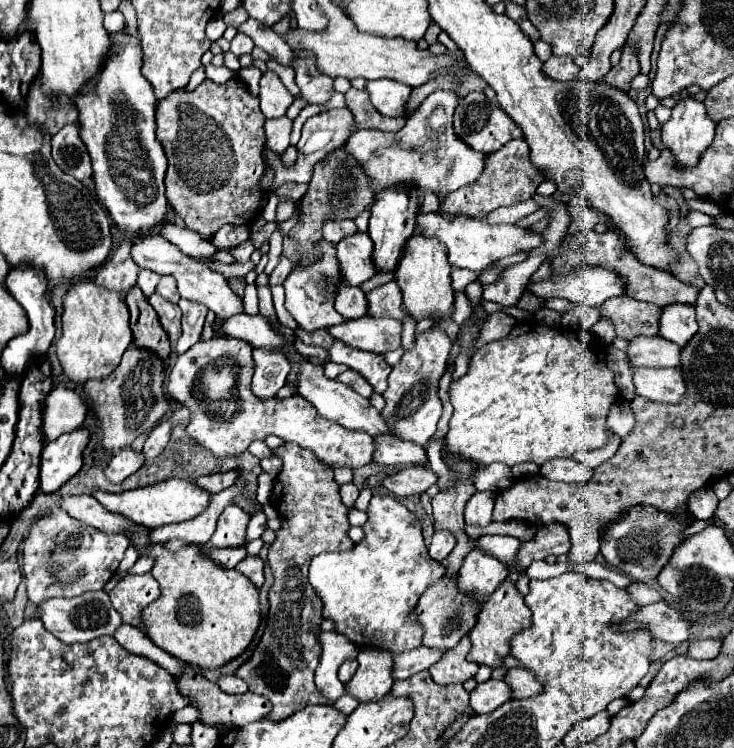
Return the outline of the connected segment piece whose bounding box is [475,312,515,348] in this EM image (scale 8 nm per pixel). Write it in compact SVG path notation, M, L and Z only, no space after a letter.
M493 312L493 314L489 316L489 320L483 324L475 348L481 348L481 346L485 346L487 342L493 342L493 340L503 338L513 326L515 326L515 318L513 318L513 316L509 316L509 314L505 314L505 312Z

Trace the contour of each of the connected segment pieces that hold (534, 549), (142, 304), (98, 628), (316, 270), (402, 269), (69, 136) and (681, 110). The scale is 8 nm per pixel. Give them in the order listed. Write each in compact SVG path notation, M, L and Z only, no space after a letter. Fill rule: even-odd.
M561 524L555 526L543 526L537 532L535 542L527 542L521 544L517 560L523 568L527 568L533 560L543 560L545 556L553 554L553 556L561 556L567 554L571 548L571 538L567 528L563 528Z
M139 286L129 288L125 302L131 312L131 330L133 330L133 342L141 348L153 350L163 360L169 358L171 346L167 340L167 334L157 318L157 312L147 302L147 296L139 290Z
M99 590L91 594L81 594L77 598L49 598L37 606L39 618L55 638L73 644L73 642L89 642L103 634L113 634L115 628L121 624L117 610L111 606L109 596Z
M319 242L319 250L323 250L323 258L311 266L295 266L285 286L285 308L295 318L299 328L313 332L319 328L331 328L335 324L345 322L345 318L333 308L335 290L341 284L339 264L335 258L335 246L331 242Z
M419 230L405 242L403 256L399 258L399 266L395 270L397 284L403 292L403 306L407 314L415 320L449 314L453 310L453 288L451 288L451 266L447 262L447 248L435 240L423 236Z
M69 124L53 136L53 158L55 158L55 164L65 174L71 174L73 178L83 182L91 178L93 170L91 170L91 158L79 138L77 128L79 128L77 124Z
M693 98L681 100L673 108L671 120L661 126L663 146L671 150L675 164L681 168L697 166L713 136L715 122L707 116L703 102L695 102Z

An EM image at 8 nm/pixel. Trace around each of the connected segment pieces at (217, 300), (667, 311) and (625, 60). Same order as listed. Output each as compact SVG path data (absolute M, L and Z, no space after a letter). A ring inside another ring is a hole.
M155 232L141 234L141 236L137 236L137 238L133 240L131 258L133 258L133 262L135 262L139 268L153 270L153 272L157 272L157 274L161 274L161 276L173 276L173 278L177 280L177 288L179 288L181 298L187 298L187 300L205 304L211 312L215 312L217 322L225 322L227 318L243 312L243 302L241 302L241 298L229 288L227 280L225 280L219 272L213 272L213 270L209 270L207 264L197 262L197 260L185 256L175 244L171 244L169 240L165 240L163 236L155 234Z
M667 306L663 308L661 316L661 328L659 334L679 346L685 346L695 334L699 326L695 320L695 308L693 306Z
M625 44L621 62L609 70L609 74L603 78L603 82L609 84L609 86L613 86L613 88L617 88L617 90L629 92L629 90L631 90L631 80L633 80L637 74L639 74L637 54L635 54L633 48L629 48L629 44Z

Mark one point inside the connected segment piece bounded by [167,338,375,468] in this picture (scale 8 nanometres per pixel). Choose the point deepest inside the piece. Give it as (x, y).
(226, 427)

